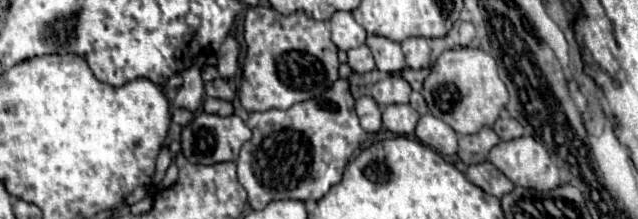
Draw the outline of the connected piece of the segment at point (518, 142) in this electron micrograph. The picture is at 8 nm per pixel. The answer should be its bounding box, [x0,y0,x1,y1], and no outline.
[489,137,561,191]

